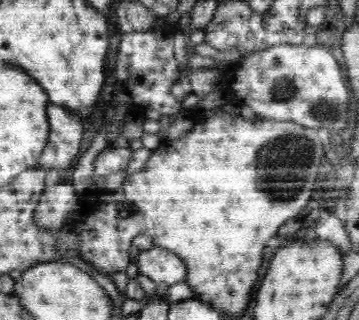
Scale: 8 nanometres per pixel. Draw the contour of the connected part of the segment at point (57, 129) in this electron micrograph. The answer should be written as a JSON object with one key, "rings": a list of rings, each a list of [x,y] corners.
{"rings":[[[48,102],[49,136],[44,152],[38,160],[38,168],[42,170],[69,170],[73,162],[79,158],[83,131],[78,115]]]}

